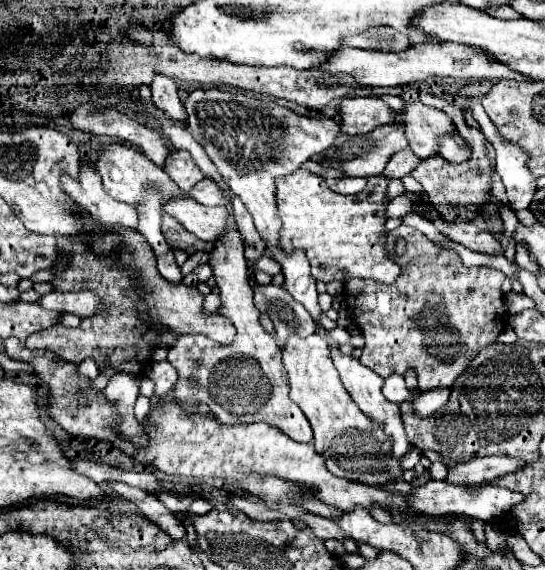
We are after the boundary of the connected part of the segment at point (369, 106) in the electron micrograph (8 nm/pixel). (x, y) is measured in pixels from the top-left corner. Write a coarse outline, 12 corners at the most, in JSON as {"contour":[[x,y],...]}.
{"contour":[[349,97],[341,103],[341,131],[363,135],[393,123],[379,97]]}

